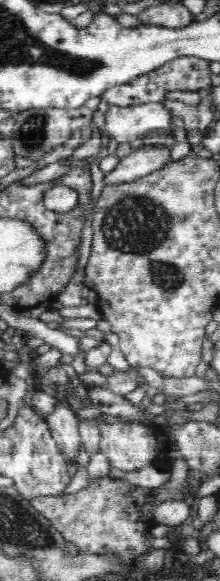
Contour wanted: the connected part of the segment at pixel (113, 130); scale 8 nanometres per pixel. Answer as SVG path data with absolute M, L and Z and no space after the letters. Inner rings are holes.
M168 100L142 102L142 104L118 106L111 105L106 112L105 128L109 136L118 142L130 142L136 138L142 138L152 130L162 130L166 135L171 135L175 140L183 141L192 137L185 127L174 124L174 109L167 105Z

